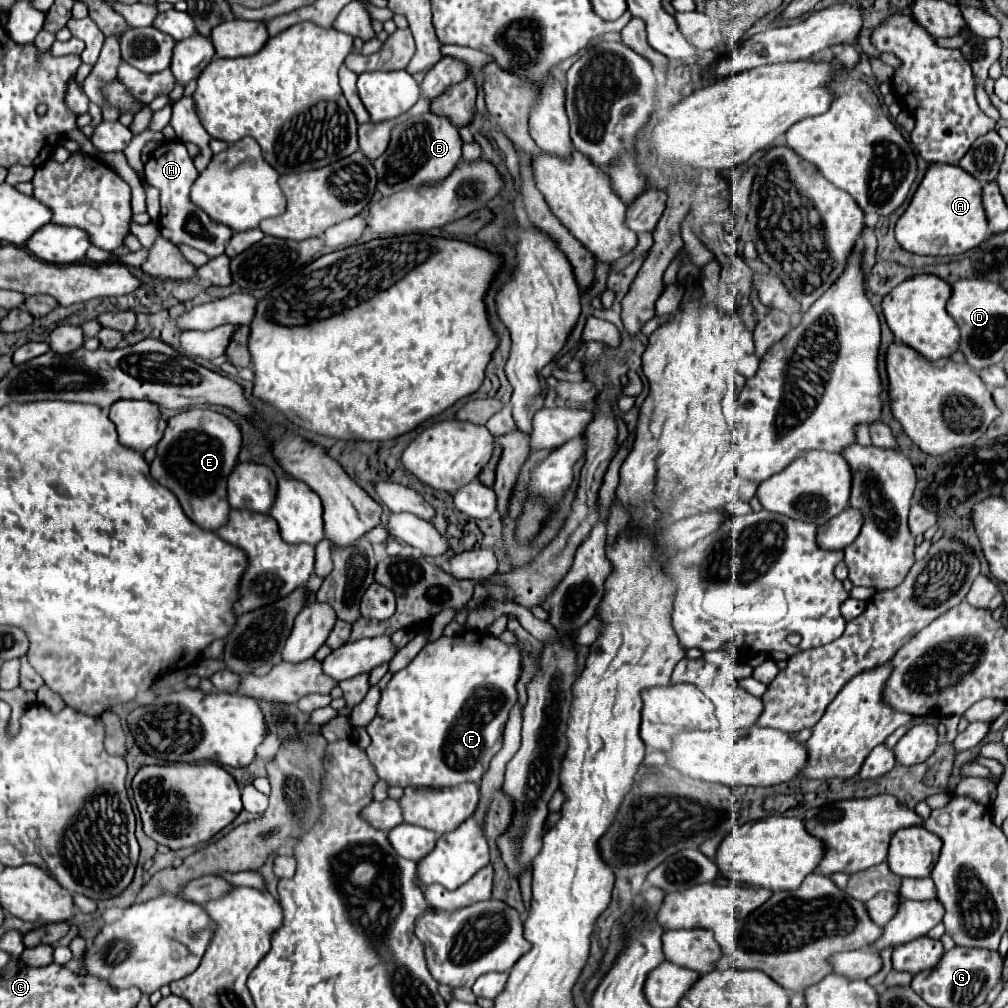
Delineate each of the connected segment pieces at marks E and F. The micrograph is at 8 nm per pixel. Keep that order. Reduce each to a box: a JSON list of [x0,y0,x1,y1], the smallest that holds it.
[[149,408,239,532],[365,630,521,788]]

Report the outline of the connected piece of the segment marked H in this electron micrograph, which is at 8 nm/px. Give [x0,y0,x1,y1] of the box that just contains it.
[145,140,233,258]

